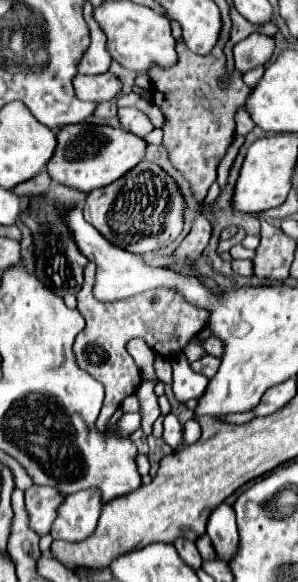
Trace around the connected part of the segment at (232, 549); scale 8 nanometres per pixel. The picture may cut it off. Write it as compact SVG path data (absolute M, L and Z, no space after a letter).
M220 504L210 514L206 534L210 536L212 546L214 546L220 560L228 562L228 560L232 560L236 556L238 546L240 546L238 544L240 536L238 536L238 526L236 526L236 516L234 516L232 506Z

